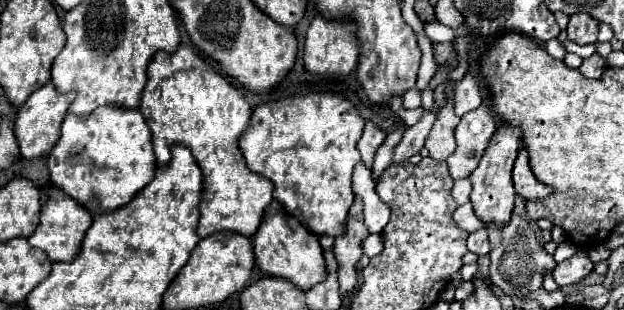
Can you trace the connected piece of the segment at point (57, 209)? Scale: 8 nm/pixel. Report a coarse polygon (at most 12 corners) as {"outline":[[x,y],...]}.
{"outline":[[50,189],[28,243],[52,263],[72,261],[92,215]]}

